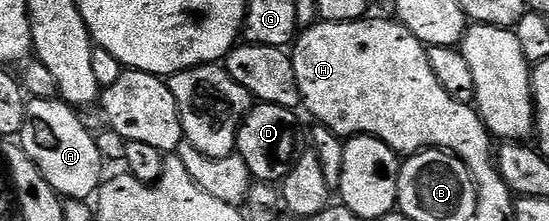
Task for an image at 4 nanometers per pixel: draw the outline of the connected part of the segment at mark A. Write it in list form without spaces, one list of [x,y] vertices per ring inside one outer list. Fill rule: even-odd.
[[[30,98],[26,104],[26,122],[22,126],[22,150],[40,168],[44,180],[63,199],[90,198],[97,195],[103,181],[102,150],[90,130],[78,119],[79,111],[58,98]]]

